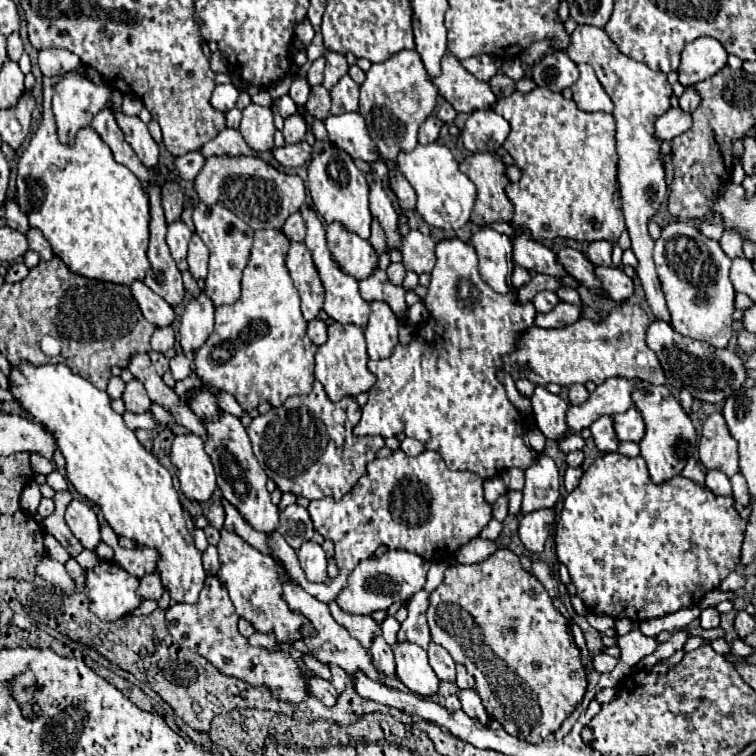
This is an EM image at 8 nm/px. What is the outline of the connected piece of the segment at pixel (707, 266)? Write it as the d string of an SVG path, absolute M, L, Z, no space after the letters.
M675 221L663 227L661 237L655 241L653 259L673 329L689 339L707 341L713 347L727 347L727 341L733 335L731 313L735 311L735 289L729 281L731 259L725 255L721 245L703 237L695 225Z

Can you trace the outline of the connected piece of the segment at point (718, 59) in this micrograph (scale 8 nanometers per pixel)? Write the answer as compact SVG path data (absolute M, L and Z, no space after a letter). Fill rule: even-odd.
M699 37L685 45L679 65L679 83L691 87L713 77L727 65L729 53L713 37Z

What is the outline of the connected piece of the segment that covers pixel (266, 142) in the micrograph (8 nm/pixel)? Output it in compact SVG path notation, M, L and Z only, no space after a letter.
M251 103L243 109L243 119L239 125L239 131L247 145L261 153L273 149L273 111L269 107L261 107L257 103Z

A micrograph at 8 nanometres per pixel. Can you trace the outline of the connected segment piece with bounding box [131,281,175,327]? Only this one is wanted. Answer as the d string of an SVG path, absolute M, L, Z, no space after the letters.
M135 281L131 285L131 293L147 321L155 323L157 327L167 327L173 323L173 319L175 319L173 307L163 297L153 293L143 281Z

